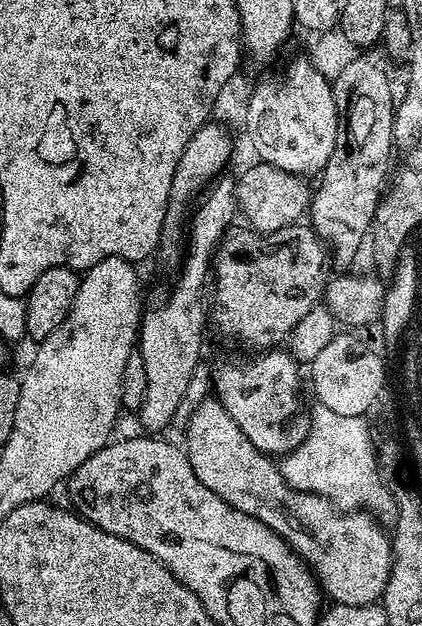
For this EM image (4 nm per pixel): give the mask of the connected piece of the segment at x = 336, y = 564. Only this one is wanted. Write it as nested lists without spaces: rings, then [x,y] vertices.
[[[209,396],[194,408],[189,427],[185,430],[183,449],[189,456],[195,476],[199,476],[199,480],[203,480],[203,484],[207,484],[215,496],[227,500],[231,508],[239,508],[239,512],[247,512],[247,516],[271,528],[271,532],[279,535],[305,561],[326,599],[333,598],[331,600],[339,605],[371,605],[384,595],[393,567],[393,544],[386,527],[365,510],[338,510],[323,496],[292,490],[282,476],[278,463],[270,455],[259,452],[259,448],[255,448],[255,444],[243,436],[239,424],[231,420],[227,408],[223,408],[216,397]]]

